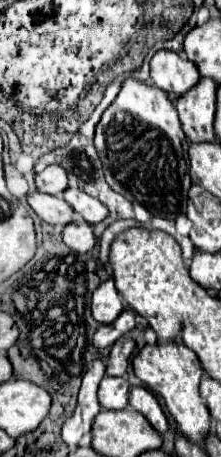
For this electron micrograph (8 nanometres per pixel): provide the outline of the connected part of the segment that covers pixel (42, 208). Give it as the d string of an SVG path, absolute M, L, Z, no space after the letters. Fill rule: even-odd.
M35 192L27 196L27 202L37 212L37 216L51 226L67 226L75 214L73 208L63 200L63 196Z

